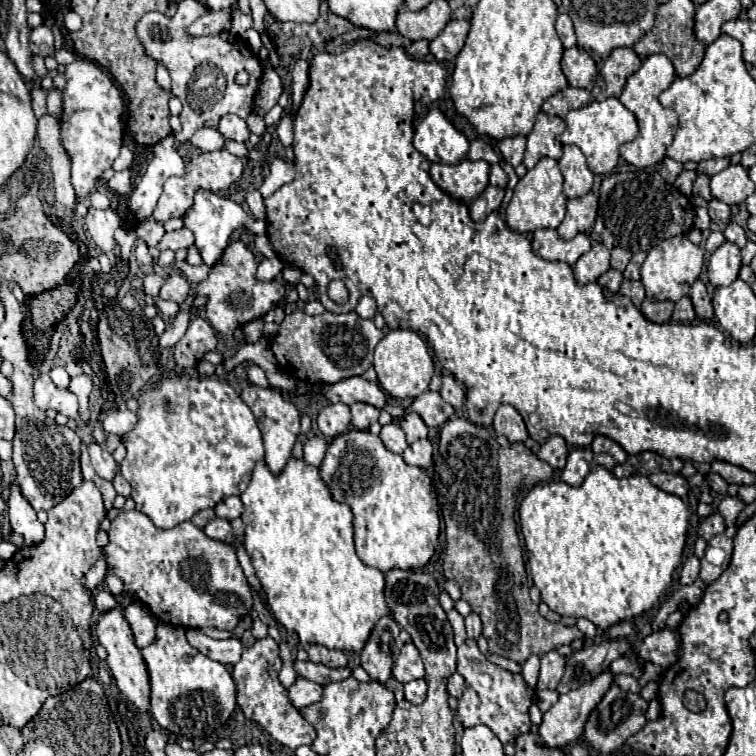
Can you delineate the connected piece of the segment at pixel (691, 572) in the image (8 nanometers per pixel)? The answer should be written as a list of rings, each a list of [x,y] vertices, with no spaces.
[[[690,555],[684,565],[682,565],[682,571],[680,571],[680,583],[682,585],[690,585],[694,583],[694,579],[698,577],[700,573],[700,559],[696,555]]]

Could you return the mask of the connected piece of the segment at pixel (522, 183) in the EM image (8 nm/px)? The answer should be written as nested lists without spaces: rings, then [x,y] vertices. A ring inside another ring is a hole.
[[[542,157],[534,169],[530,169],[516,185],[514,195],[506,207],[506,223],[512,231],[534,233],[536,229],[556,229],[566,213],[566,197],[562,193],[562,173],[558,161]]]

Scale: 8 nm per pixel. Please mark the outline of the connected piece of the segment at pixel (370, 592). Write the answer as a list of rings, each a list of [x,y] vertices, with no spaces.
[[[292,457],[280,477],[274,477],[264,461],[258,461],[252,481],[240,495],[244,503],[242,521],[246,523],[244,547],[266,591],[274,617],[294,631],[300,643],[324,645],[328,649],[358,653],[374,631],[380,617],[390,615],[384,601],[384,573],[360,561],[354,551],[352,511],[348,505],[332,501],[328,487],[320,481],[318,469]]]

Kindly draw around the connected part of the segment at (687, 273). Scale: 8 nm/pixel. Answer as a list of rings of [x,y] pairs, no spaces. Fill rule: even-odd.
[[[686,235],[670,237],[668,241],[662,241],[660,245],[652,247],[646,255],[642,267],[640,267],[640,281],[646,289],[646,297],[656,301],[672,301],[676,303],[684,295],[690,293],[690,287],[698,279],[704,265],[704,249],[694,245]]]

